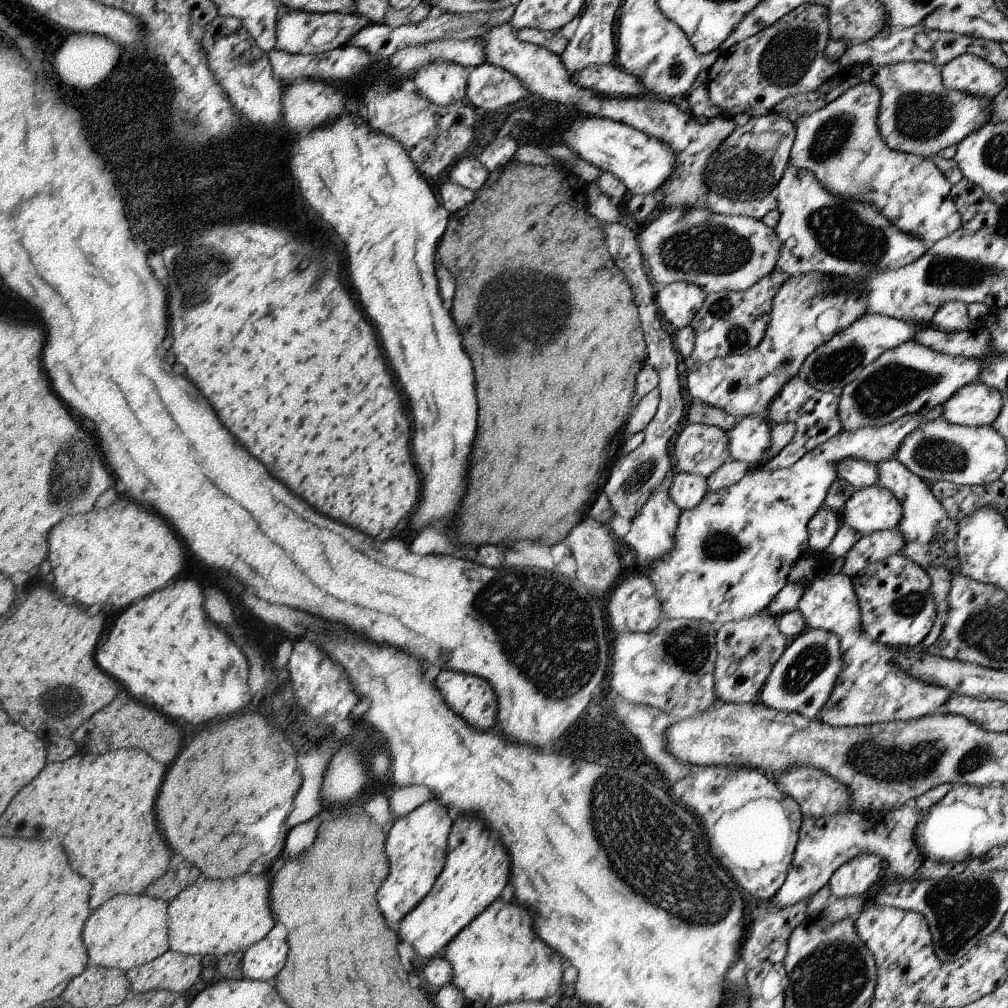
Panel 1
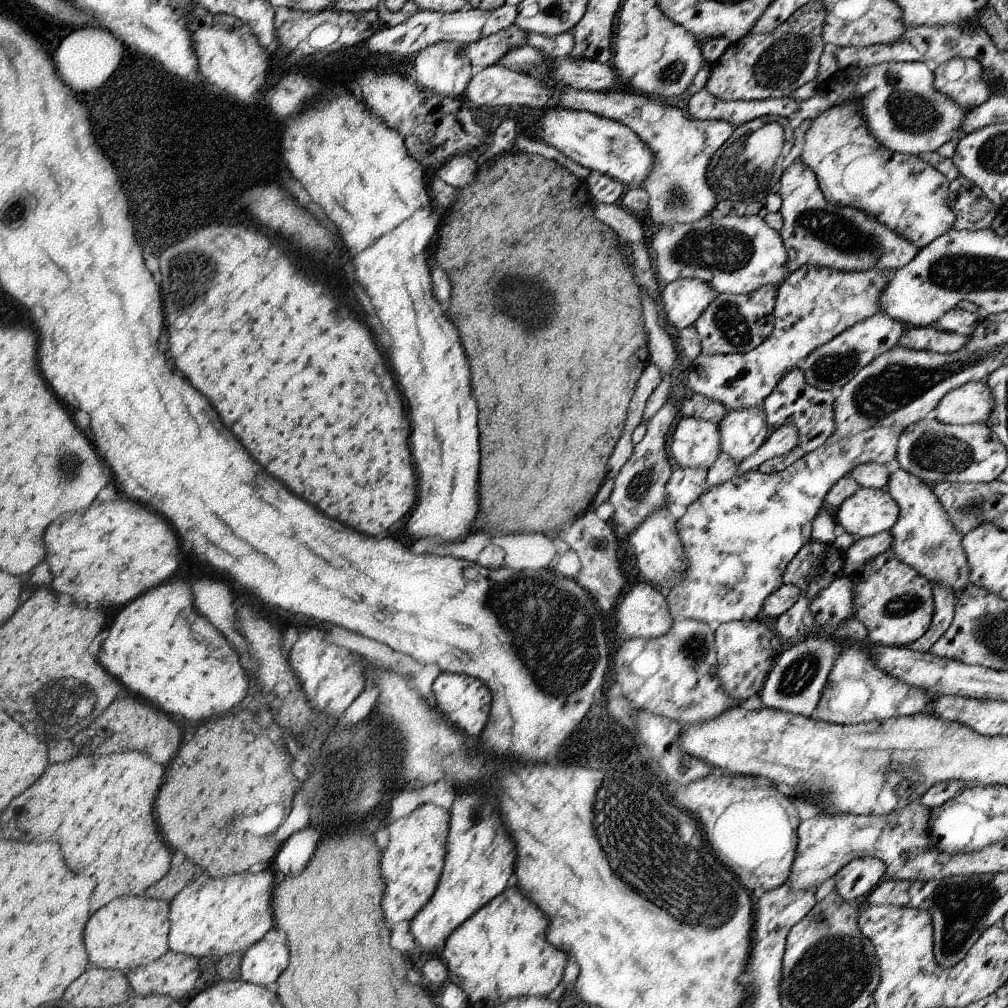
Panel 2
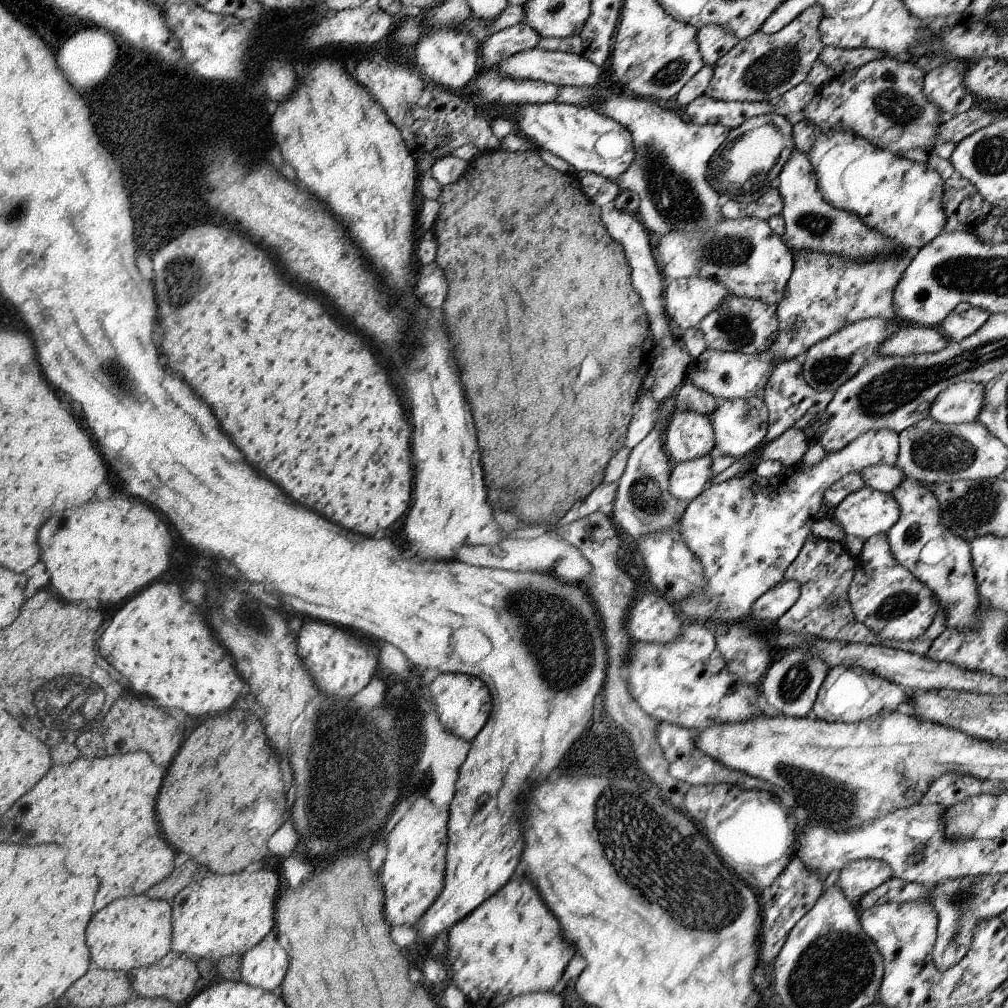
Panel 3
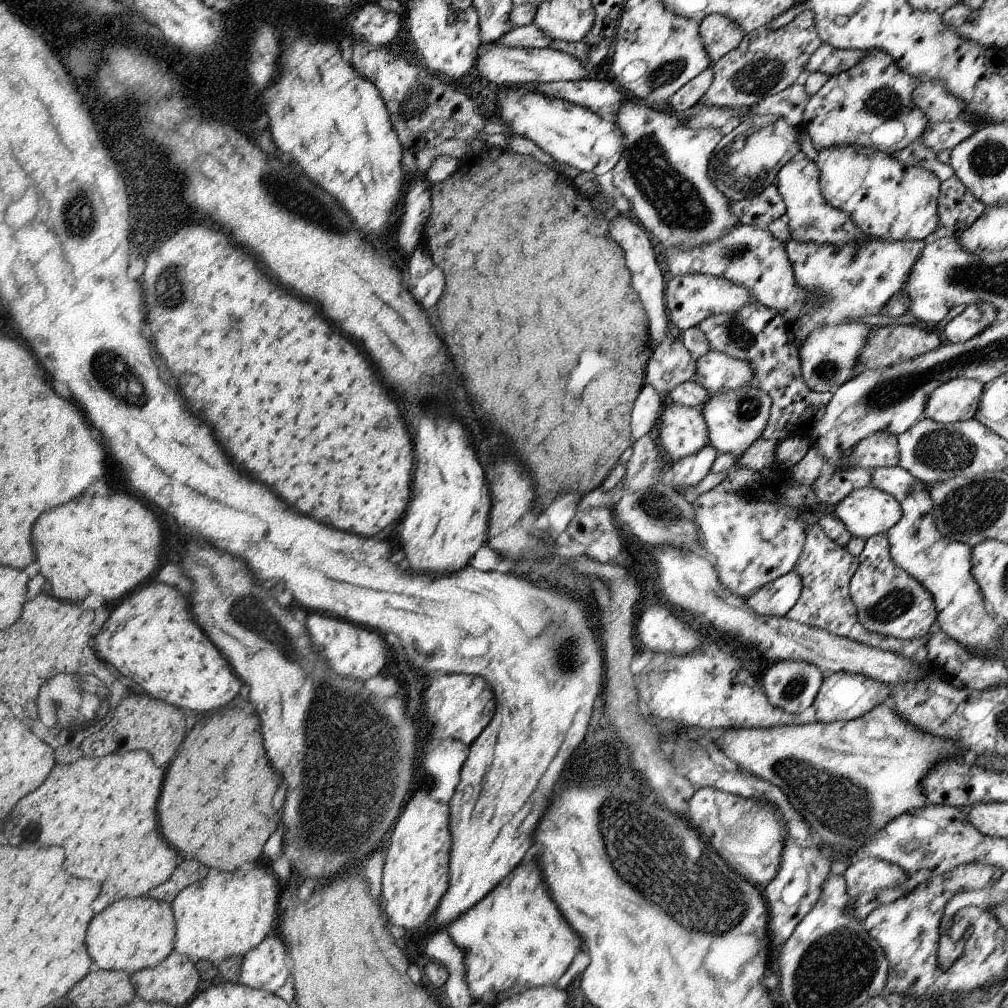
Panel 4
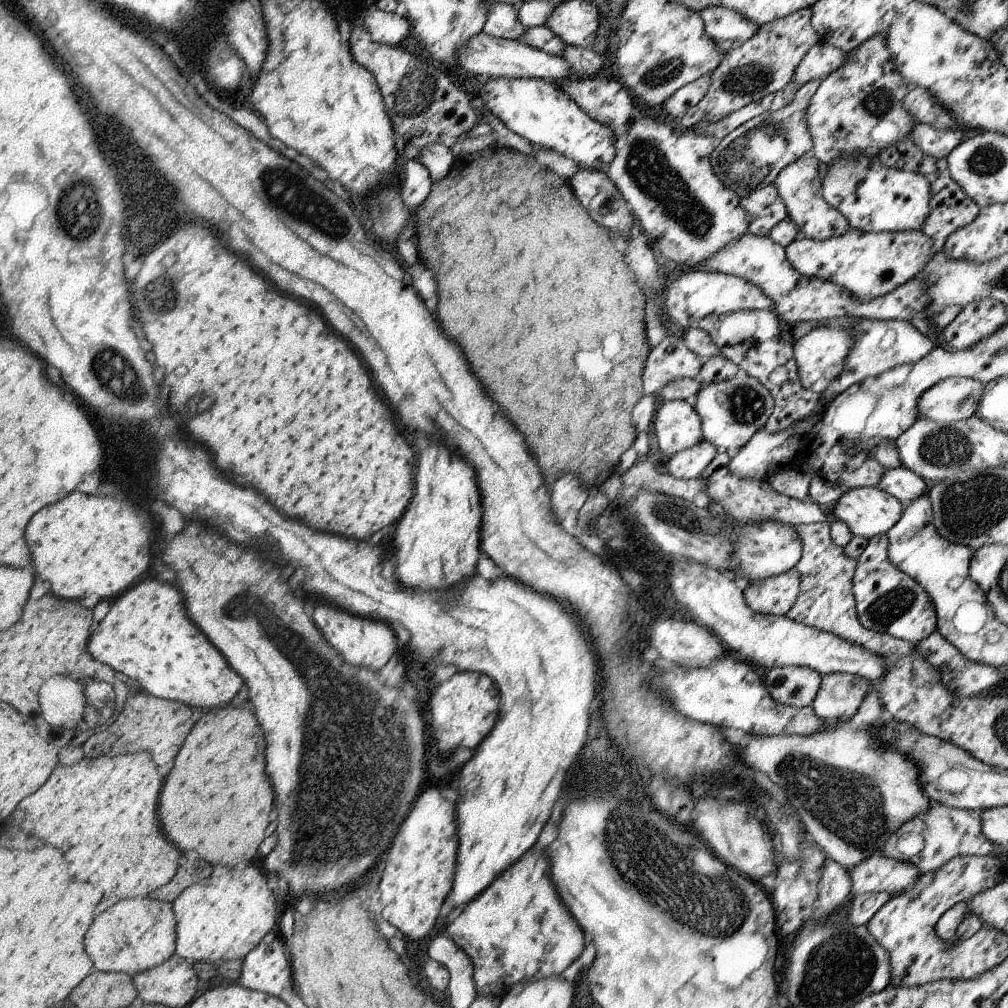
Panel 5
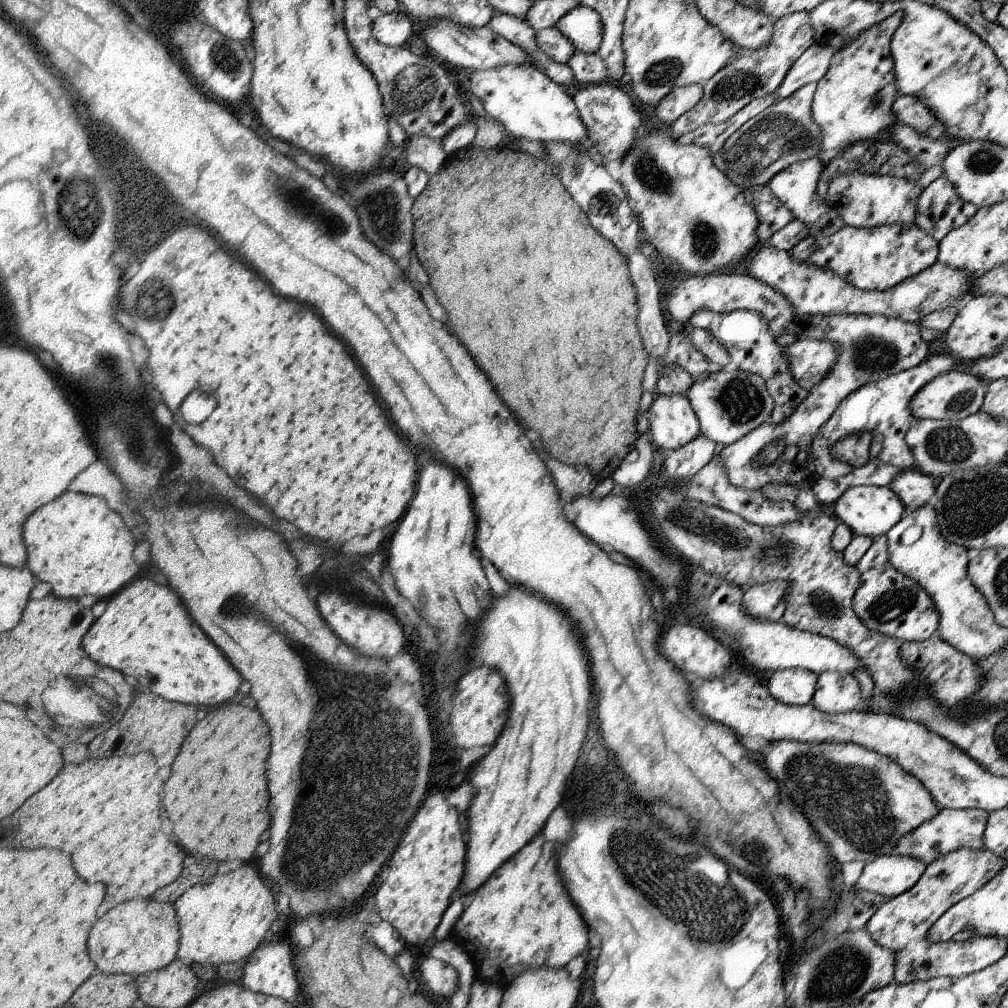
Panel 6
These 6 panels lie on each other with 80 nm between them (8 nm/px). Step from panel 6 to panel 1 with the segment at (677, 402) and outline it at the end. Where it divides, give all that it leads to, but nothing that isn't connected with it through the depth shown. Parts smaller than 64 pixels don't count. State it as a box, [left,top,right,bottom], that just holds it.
[674,422,729,475]

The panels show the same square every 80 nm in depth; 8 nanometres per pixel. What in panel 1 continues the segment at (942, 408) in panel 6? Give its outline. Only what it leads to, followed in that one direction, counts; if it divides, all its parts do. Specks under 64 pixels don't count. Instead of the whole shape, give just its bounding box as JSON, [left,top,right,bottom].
[940,380,1002,425]

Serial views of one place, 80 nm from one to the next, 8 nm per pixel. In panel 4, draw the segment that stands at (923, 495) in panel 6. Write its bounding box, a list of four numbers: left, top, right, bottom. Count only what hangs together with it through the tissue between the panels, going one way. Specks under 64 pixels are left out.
[870,465,920,503]

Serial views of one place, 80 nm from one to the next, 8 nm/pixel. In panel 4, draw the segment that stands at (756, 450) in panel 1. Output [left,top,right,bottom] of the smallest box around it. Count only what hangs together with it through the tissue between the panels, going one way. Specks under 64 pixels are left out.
[704,378,772,457]

